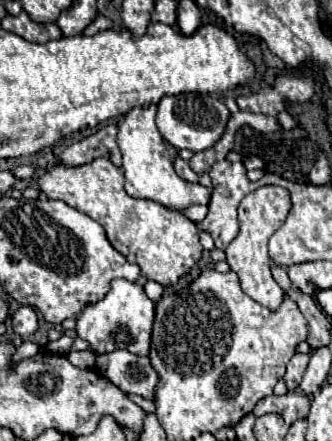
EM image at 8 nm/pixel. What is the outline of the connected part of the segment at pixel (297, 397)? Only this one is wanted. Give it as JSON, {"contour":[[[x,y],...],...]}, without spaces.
{"contour":[[[289,391],[287,395],[269,395],[267,399],[261,399],[255,409],[253,409],[253,415],[255,417],[261,417],[261,415],[267,415],[267,413],[279,413],[289,425],[293,421],[299,421],[299,419],[305,419],[309,415],[309,397],[299,393],[299,391]]]}

